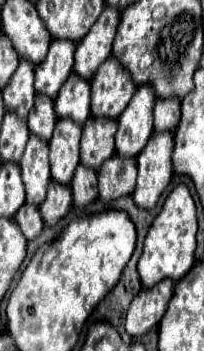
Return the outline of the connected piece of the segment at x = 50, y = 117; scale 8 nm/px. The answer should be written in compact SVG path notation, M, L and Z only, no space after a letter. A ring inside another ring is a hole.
M38 95L34 107L28 115L30 133L40 137L42 141L48 141L52 137L54 125L56 125L56 113L54 113L54 107L52 107L52 99Z

